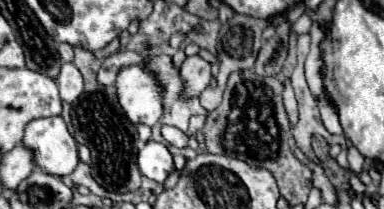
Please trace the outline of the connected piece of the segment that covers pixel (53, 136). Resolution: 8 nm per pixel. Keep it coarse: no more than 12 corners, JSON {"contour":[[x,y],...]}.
{"contour":[[61,116],[27,124],[21,144],[35,166],[69,176],[77,142]]}

